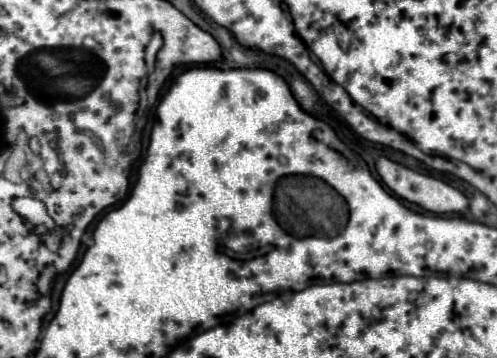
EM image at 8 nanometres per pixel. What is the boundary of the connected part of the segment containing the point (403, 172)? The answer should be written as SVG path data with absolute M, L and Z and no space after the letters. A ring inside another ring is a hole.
M380 158L376 162L376 170L382 178L382 182L396 194L400 196L402 200L410 202L410 204L416 204L432 214L462 214L468 210L468 198L458 192L456 188L448 186L446 182L438 180L438 178L432 178L432 176L424 176L424 174L418 174L414 170L408 170L396 162L390 162L388 158Z

